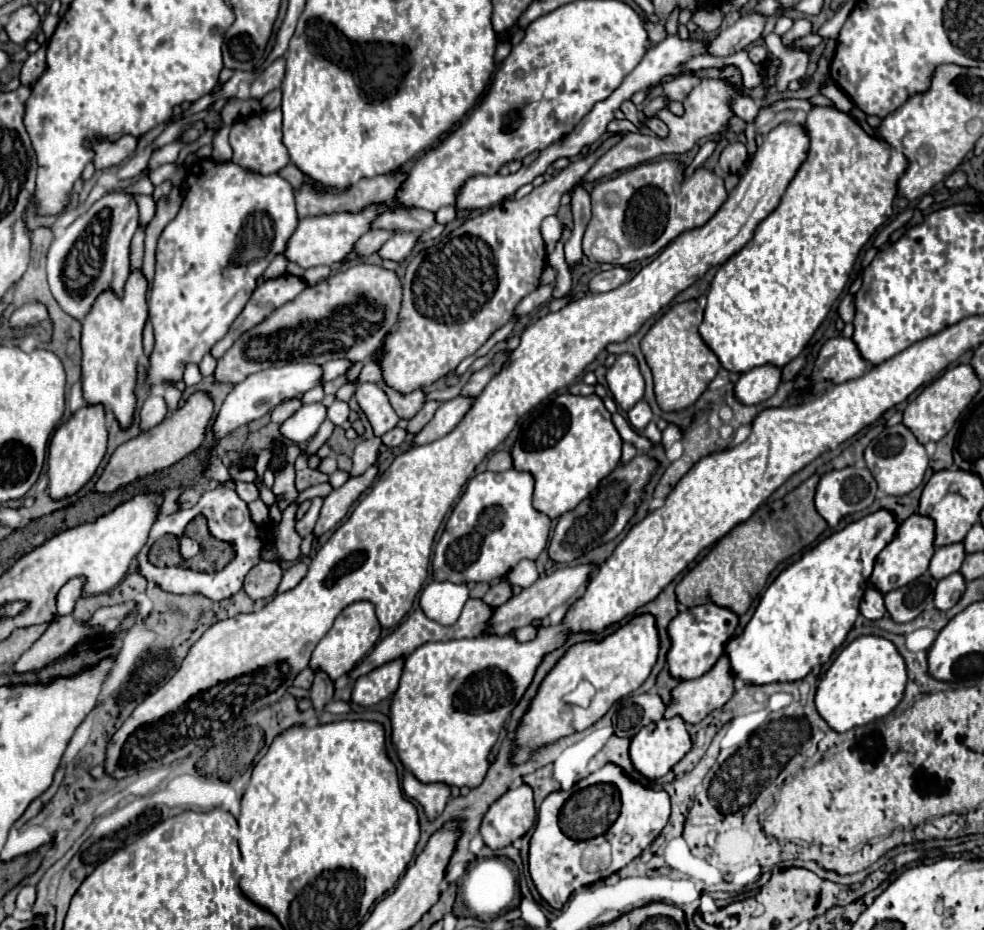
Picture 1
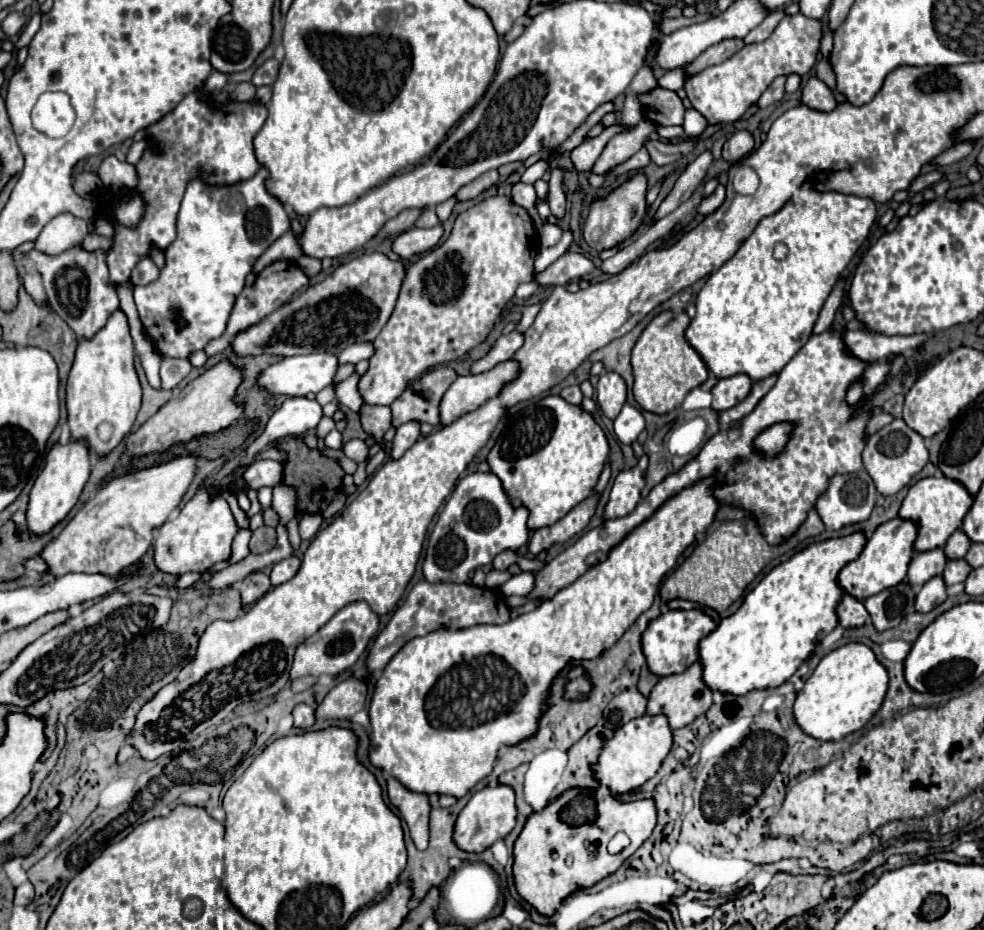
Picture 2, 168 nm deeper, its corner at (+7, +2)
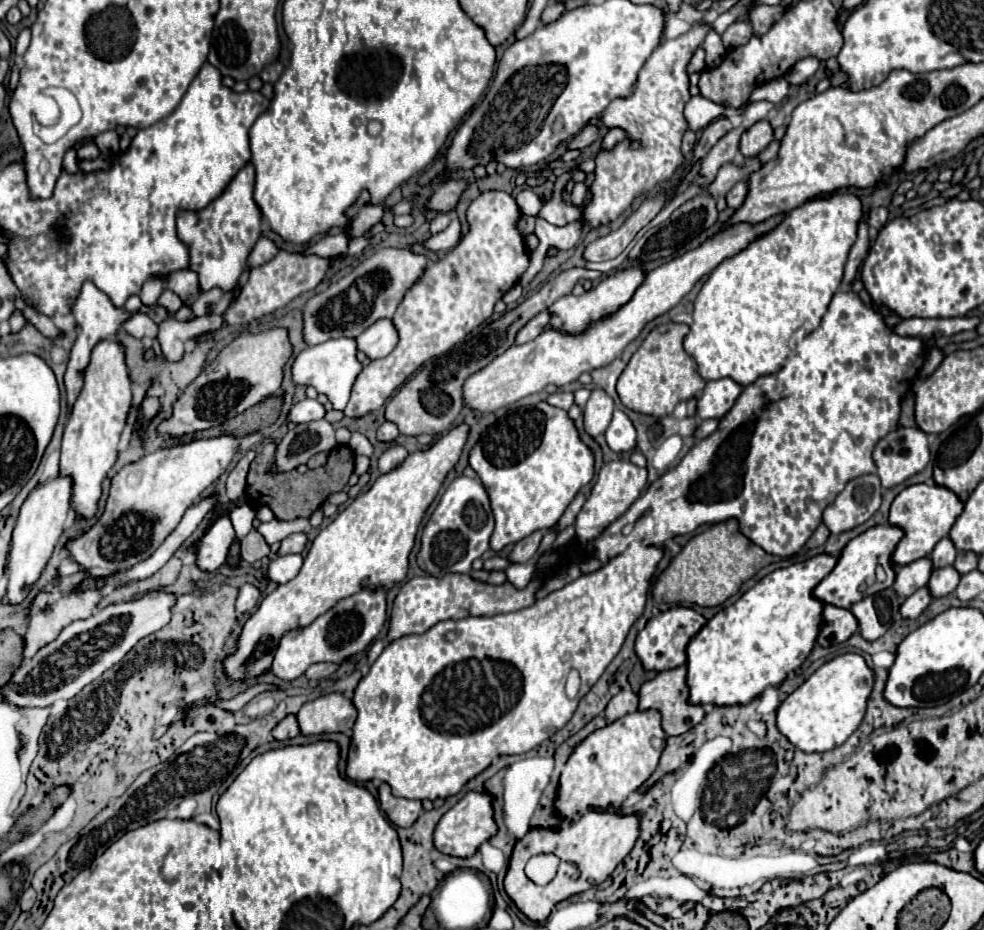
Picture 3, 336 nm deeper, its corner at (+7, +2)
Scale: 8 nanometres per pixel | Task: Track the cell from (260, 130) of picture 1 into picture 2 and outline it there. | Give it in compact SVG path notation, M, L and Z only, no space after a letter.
M191 92L179 102L173 112L163 116L157 124L149 126L147 136L151 142L151 150L147 150L137 164L137 192L143 196L147 212L137 230L115 224L115 244L107 256L111 282L115 286L129 280L131 268L143 254L149 252L149 244L165 250L173 242L177 208L181 204L187 180L191 180L191 176L195 176L199 168L209 184L235 184L249 180L259 172L261 162L255 156L253 138L259 134L265 120L267 106L263 106L261 102L229 102L223 108L211 110L205 100Z

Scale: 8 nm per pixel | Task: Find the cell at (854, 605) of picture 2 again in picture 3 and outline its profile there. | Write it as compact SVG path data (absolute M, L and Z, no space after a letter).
M823 606L823 626L817 634L817 644L819 646L833 646L845 642L851 634L859 630L859 624L855 616L851 616L849 610L845 608L835 608L835 606Z

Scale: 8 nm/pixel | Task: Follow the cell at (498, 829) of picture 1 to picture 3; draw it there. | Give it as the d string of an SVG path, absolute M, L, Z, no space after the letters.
M467 792L437 822L435 832L433 832L433 844L439 852L443 852L447 856L469 858L475 854L475 850L481 846L481 842L487 842L491 836L495 836L495 832L497 832L497 826L493 820L491 796L487 792Z

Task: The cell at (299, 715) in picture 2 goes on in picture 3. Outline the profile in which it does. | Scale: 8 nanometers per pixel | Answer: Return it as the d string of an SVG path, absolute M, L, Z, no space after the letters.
M291 714L291 716L287 716L287 718L283 718L275 728L273 728L273 738L275 740L289 740L289 738L295 738L295 736L299 736L299 726L295 724L295 716Z

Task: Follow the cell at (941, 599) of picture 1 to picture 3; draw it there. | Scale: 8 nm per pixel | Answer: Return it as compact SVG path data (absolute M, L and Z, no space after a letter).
M919 588L915 594L911 594L909 598L905 598L905 602L899 608L899 614L903 618L917 618L927 608L929 602L931 602L929 590L927 588Z

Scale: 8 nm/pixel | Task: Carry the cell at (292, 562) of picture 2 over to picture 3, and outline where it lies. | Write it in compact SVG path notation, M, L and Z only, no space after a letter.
M301 554L275 556L269 564L269 580L277 582L277 584L285 584L299 574L301 566L303 566L303 556Z

